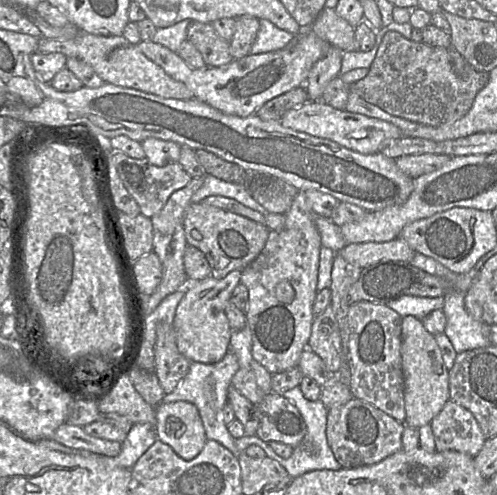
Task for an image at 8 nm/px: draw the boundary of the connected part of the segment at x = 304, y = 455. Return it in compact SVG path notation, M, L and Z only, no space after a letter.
M299 386L286 391L282 396L297 407L305 421L307 433L303 444L293 448L293 453L288 459L284 459L274 453L269 446L269 442L263 442L257 436L244 435L243 437L236 439L235 444L237 448L244 452L244 450L250 445L260 447L265 451L266 457L277 461L287 471L291 478L296 478L314 470L340 470L342 467L335 459L334 454L328 445L326 437L328 408L325 407L320 399L316 401L307 400Z

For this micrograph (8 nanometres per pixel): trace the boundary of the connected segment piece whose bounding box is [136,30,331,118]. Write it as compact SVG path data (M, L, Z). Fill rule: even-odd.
M311 30L306 35L296 36L284 49L247 55L223 66L205 68L189 66L176 52L153 41L140 41L136 47L170 77L184 83L193 92L194 99L224 114L245 118L253 115L269 100L304 86L313 65L325 56L331 45Z

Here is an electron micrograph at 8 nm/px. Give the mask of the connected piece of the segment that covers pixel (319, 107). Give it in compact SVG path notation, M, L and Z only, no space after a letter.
M311 101L298 108L289 110L280 123L287 128L305 132L315 137L329 139L337 144L361 154L380 153L392 139L402 138L401 130L386 121L370 118L361 114L338 110L320 101Z

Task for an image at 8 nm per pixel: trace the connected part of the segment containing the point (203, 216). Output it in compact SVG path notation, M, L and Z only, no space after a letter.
M191 203L184 217L184 231L188 245L201 250L210 265L210 277L222 279L233 270L242 270L262 251L270 230L265 224L255 222L233 212Z

